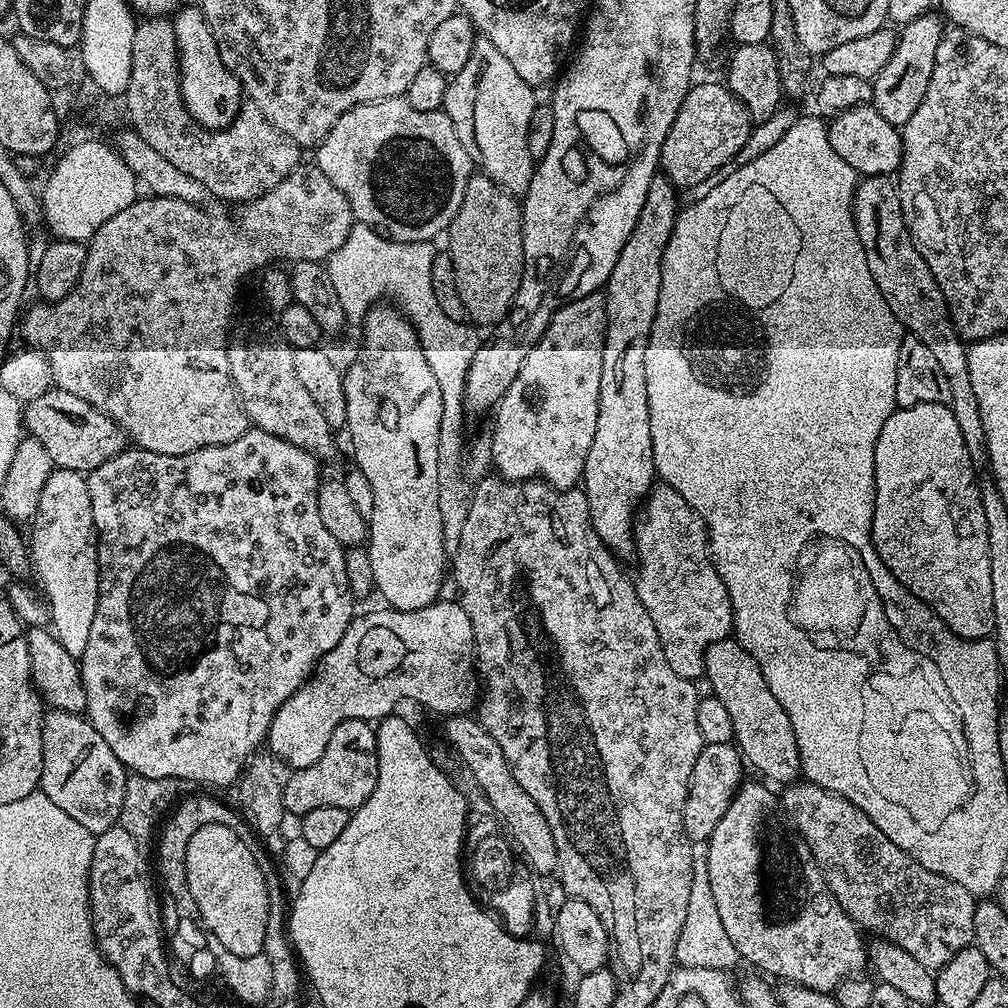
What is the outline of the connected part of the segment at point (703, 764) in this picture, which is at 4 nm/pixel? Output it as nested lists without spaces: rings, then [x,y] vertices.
[[[735,743],[704,745],[698,754],[698,762],[694,762],[694,774],[684,807],[684,829],[693,842],[706,842],[714,834],[714,826],[722,822],[722,814],[728,812],[736,799],[736,793],[745,779],[744,768],[745,757]]]

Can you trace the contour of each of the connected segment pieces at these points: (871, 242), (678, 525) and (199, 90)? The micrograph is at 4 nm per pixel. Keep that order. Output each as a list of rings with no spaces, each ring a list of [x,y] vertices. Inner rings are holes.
[[[891,175],[864,176],[856,186],[852,213],[862,250],[866,254],[866,266],[870,266],[874,282],[901,325],[911,335],[926,342],[934,358],[938,358],[938,366],[942,366],[942,374],[946,374],[946,382],[950,382],[950,407],[954,418],[958,418],[962,436],[966,438],[966,448],[973,465],[987,465],[988,451],[984,445],[978,400],[974,398],[974,386],[970,386],[968,349],[965,341],[956,333],[952,317],[948,314],[948,303],[944,300],[938,282],[934,282],[934,274],[930,274],[930,266],[926,266],[922,254],[918,254],[910,238],[910,230],[902,214],[897,181]]]
[[[657,483],[646,497],[642,516],[643,512],[644,521],[641,524],[639,521],[634,532],[634,548],[637,553],[640,551],[641,572],[640,580],[635,581],[636,592],[654,622],[654,630],[658,630],[666,662],[670,662],[674,674],[682,674],[682,678],[695,681],[696,676],[704,676],[704,651],[714,642],[729,639],[733,635],[728,591],[708,551],[708,530],[686,498],[682,498],[682,494],[666,483]]]
[[[184,6],[175,13],[172,20],[172,29],[176,32],[176,54],[180,66],[180,93],[184,99],[186,110],[203,128],[219,130],[228,127],[240,114],[242,107],[242,81],[235,71],[232,72],[224,65],[220,57],[221,45],[212,32],[208,21],[204,19],[204,13],[199,7],[190,8]]]

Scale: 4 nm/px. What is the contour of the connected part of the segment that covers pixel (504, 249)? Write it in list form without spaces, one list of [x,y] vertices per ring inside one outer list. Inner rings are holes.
[[[473,174],[462,198],[462,206],[458,206],[458,214],[454,214],[450,222],[446,239],[448,239],[446,250],[452,255],[454,278],[458,294],[462,298],[462,306],[466,306],[468,311],[468,320],[476,326],[499,324],[512,308],[524,273],[524,217],[521,201],[499,188],[490,177]]]

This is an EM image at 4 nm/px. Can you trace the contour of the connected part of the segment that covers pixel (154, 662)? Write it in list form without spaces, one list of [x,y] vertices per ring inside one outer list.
[[[249,427],[248,431],[242,434],[242,438],[238,438],[234,442],[199,448],[190,454],[182,454],[181,456],[163,456],[162,454],[154,454],[145,448],[132,446],[119,452],[114,458],[102,462],[102,466],[98,466],[94,471],[87,473],[90,506],[94,514],[94,526],[98,537],[96,557],[100,563],[100,593],[98,594],[94,623],[90,625],[90,638],[86,642],[86,650],[78,658],[79,680],[86,696],[84,708],[86,719],[92,724],[94,730],[102,734],[103,741],[110,746],[114,754],[117,755],[118,762],[123,764],[129,773],[137,776],[148,776],[151,779],[172,776],[181,782],[197,780],[200,784],[213,784],[216,788],[224,788],[227,784],[235,785],[246,765],[257,755],[256,747],[267,741],[268,731],[273,718],[276,717],[277,710],[302,687],[305,680],[313,675],[314,669],[323,660],[324,655],[330,650],[334,650],[342,642],[342,636],[346,634],[354,619],[354,611],[352,612],[354,599],[350,586],[347,584],[345,549],[341,548],[337,540],[330,535],[330,530],[326,530],[326,526],[322,526],[322,517],[318,515],[318,486],[322,479],[322,473],[316,464],[319,464],[317,457],[313,456],[312,453],[302,450],[274,434],[266,434],[266,430]]]

